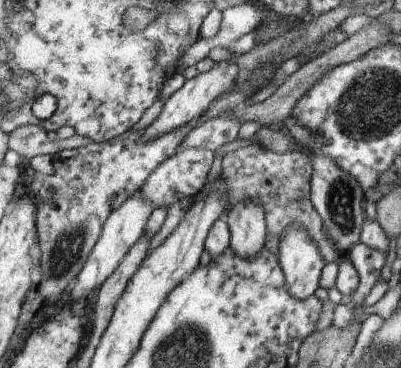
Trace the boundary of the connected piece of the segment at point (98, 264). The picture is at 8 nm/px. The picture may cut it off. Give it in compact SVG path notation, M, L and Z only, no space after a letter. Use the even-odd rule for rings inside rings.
M141 191L128 197L120 208L112 211L104 225L103 233L88 257L88 263L80 274L79 283L73 290L72 297L77 300L86 297L93 289L103 285L106 279L121 265L129 250L146 233L148 221L156 207L154 203L142 198Z

